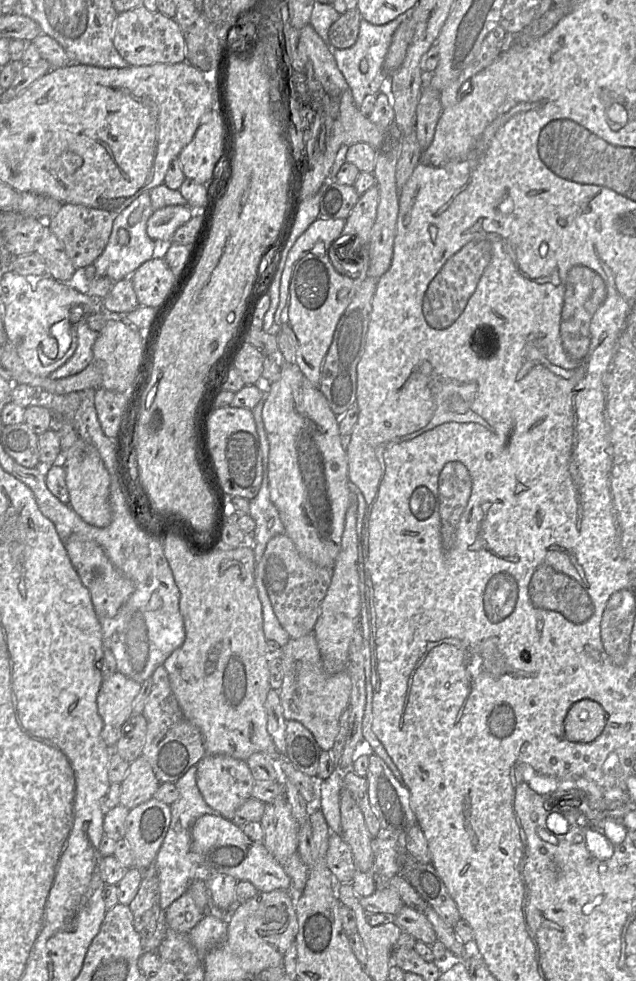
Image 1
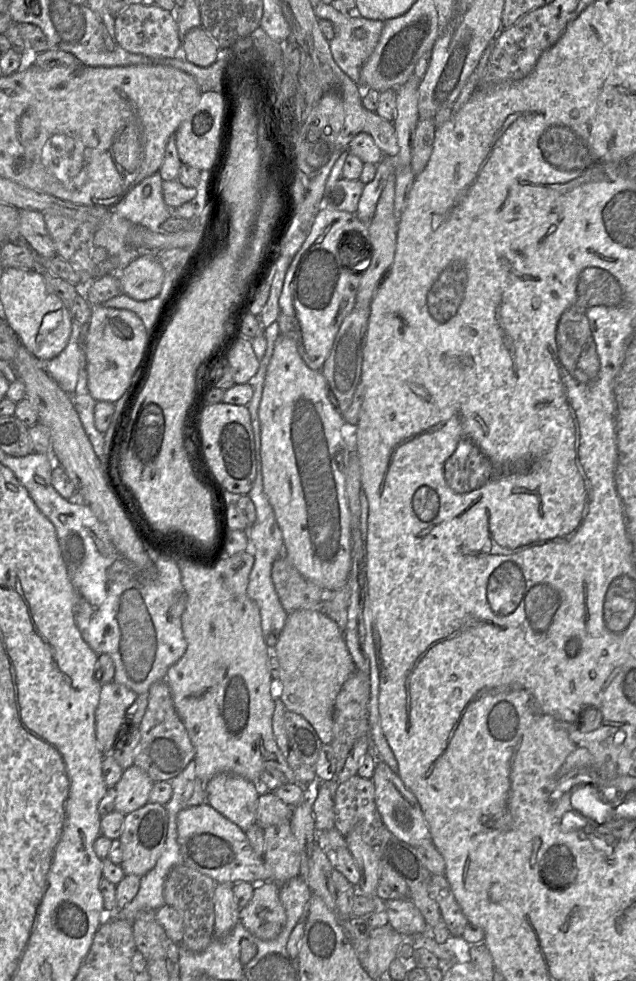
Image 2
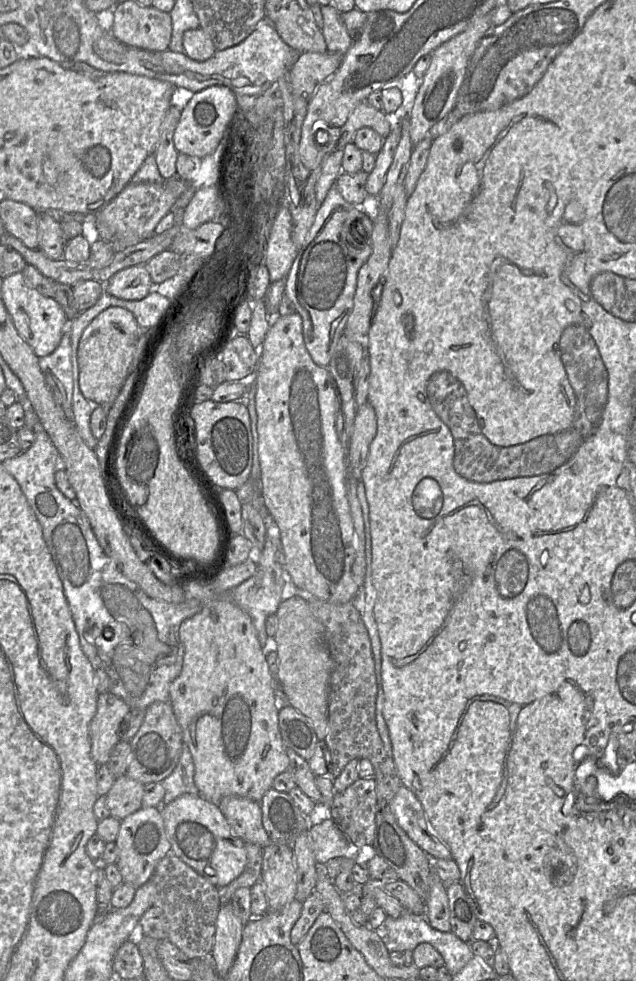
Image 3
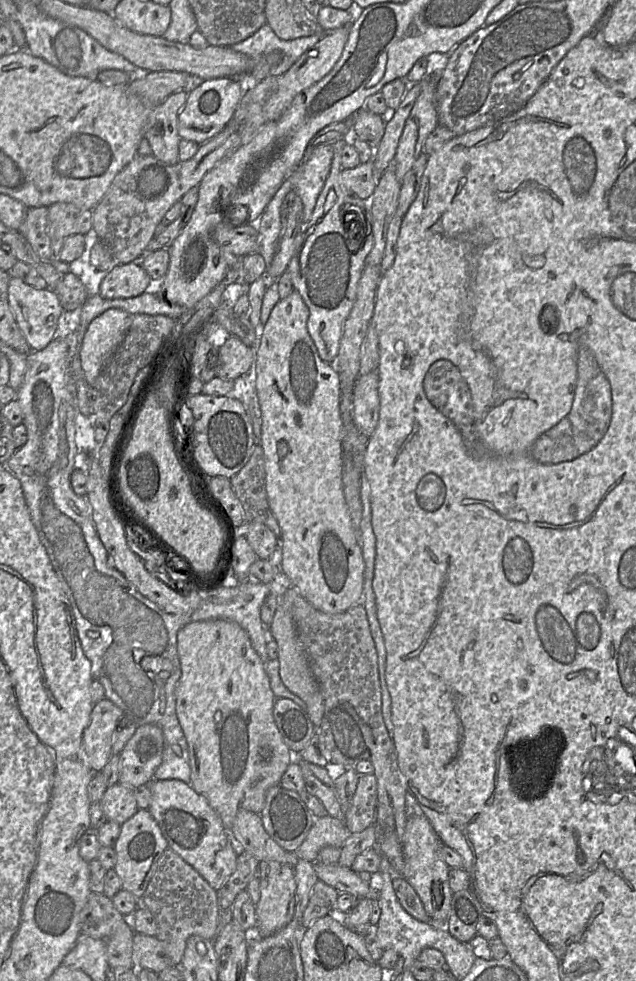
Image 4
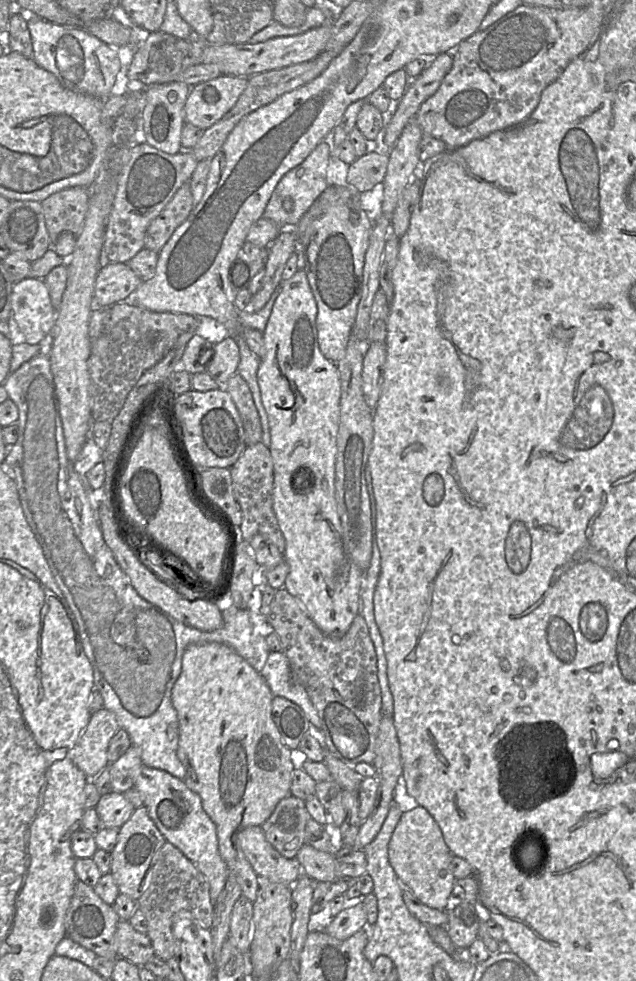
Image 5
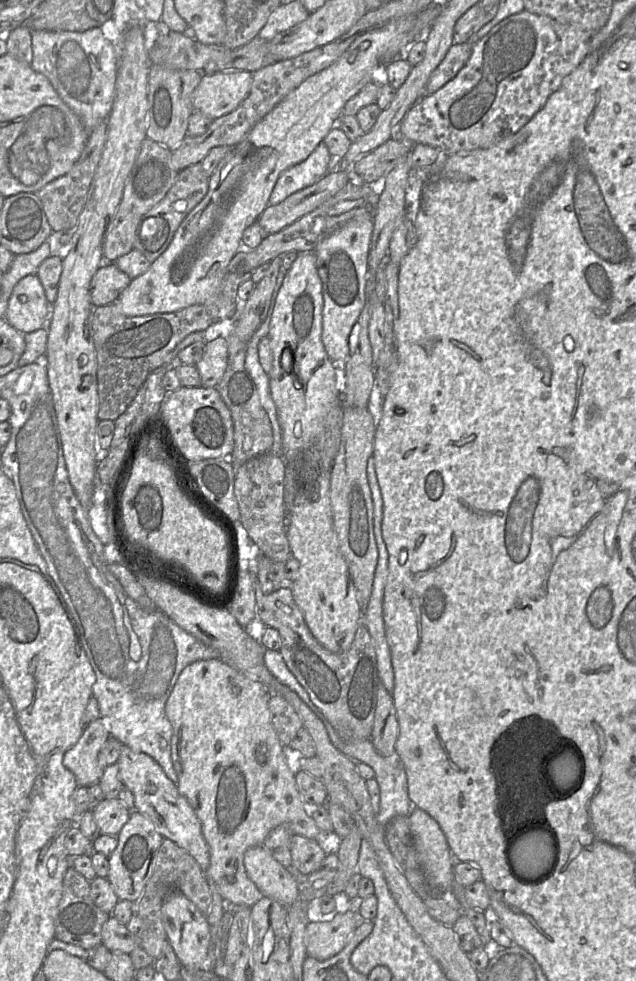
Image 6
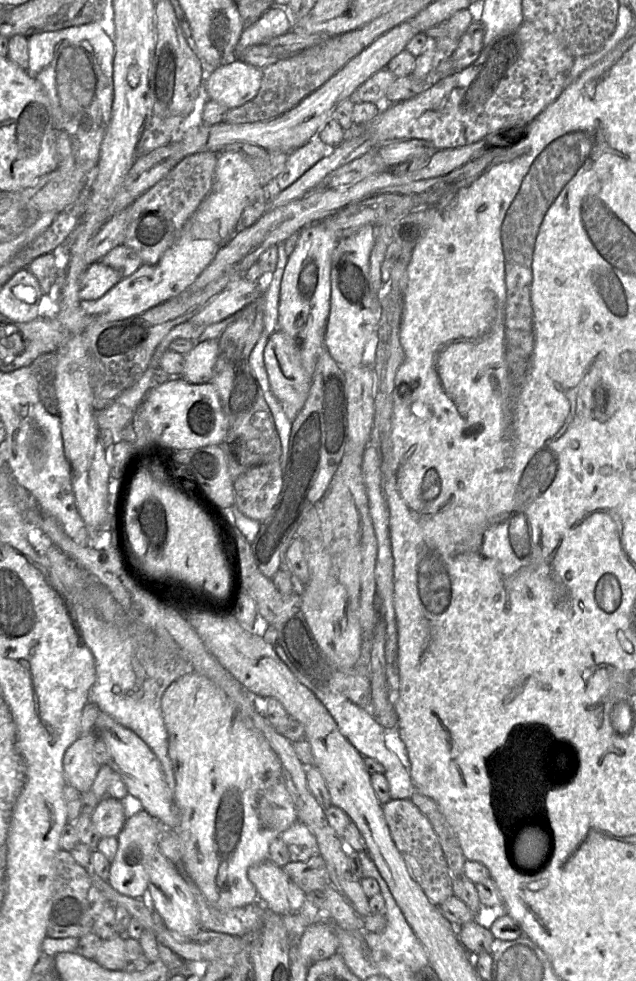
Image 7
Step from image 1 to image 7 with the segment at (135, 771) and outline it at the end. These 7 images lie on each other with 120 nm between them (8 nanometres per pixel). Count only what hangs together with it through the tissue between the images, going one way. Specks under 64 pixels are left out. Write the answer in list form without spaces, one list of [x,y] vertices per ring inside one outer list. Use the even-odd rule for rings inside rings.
[[[109,798],[98,803],[91,821],[101,837],[117,837],[123,828],[126,810],[121,801]]]

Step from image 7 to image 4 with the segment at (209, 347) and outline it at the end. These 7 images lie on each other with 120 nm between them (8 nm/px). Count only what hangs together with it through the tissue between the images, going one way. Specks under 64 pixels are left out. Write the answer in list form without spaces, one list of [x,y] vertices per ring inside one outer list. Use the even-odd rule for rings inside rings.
[[[230,336],[218,349],[219,363],[210,370],[217,371],[223,380],[235,380],[246,373],[255,362],[255,349],[238,337]]]

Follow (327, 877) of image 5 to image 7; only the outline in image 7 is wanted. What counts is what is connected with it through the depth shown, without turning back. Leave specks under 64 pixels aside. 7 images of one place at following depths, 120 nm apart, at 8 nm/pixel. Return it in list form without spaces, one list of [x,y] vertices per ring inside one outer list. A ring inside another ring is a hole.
[[[297,821],[283,831],[279,838],[287,846],[290,861],[303,862],[318,855],[318,845],[310,828]]]

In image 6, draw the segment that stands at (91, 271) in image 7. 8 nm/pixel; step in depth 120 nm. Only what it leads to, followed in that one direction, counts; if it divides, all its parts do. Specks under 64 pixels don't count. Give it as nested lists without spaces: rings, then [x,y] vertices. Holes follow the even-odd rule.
[[[104,262],[90,282],[89,292],[93,307],[114,303],[130,281],[131,278],[114,263]]]

